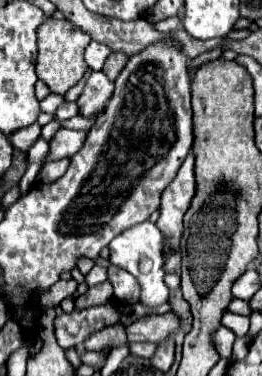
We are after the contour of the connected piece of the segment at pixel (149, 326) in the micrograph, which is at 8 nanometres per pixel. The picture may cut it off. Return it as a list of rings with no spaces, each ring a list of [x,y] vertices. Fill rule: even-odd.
[[[168,312],[162,316],[146,316],[132,322],[126,326],[126,338],[128,342],[160,342],[174,330],[178,330],[178,318],[176,314]]]

